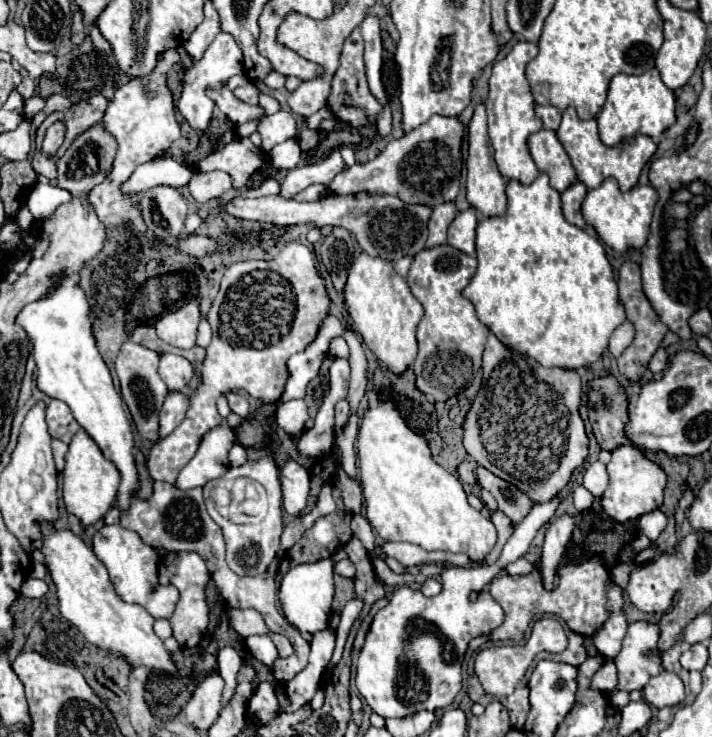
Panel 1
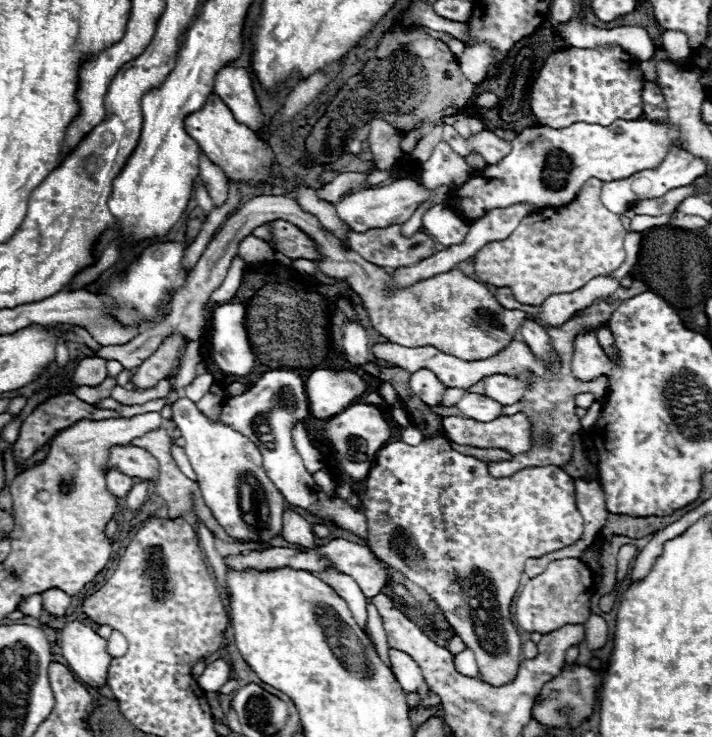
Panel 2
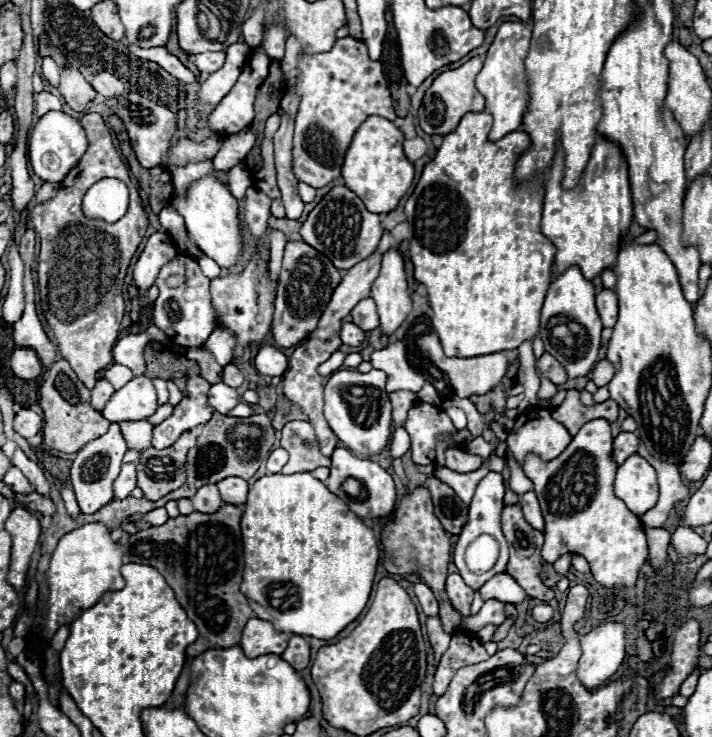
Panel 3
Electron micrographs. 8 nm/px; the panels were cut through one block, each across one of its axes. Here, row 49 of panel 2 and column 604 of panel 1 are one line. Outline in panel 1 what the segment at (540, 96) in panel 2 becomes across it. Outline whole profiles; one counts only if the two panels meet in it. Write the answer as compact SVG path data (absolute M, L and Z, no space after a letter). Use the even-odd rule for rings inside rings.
M598 556L582 562L582 564L568 564L562 566L558 570L558 586L554 590L546 590L542 584L542 576L538 570L532 570L532 574L528 576L510 576L510 574L500 574L492 580L490 584L490 594L492 598L504 608L506 620L500 628L496 628L490 638L494 642L500 640L524 640L524 632L528 628L528 624L532 622L534 616L542 616L542 614L554 614L560 616L570 630L584 634L584 636L592 636L602 622L608 618L606 612L606 578L608 578L608 570L604 568L602 560Z

